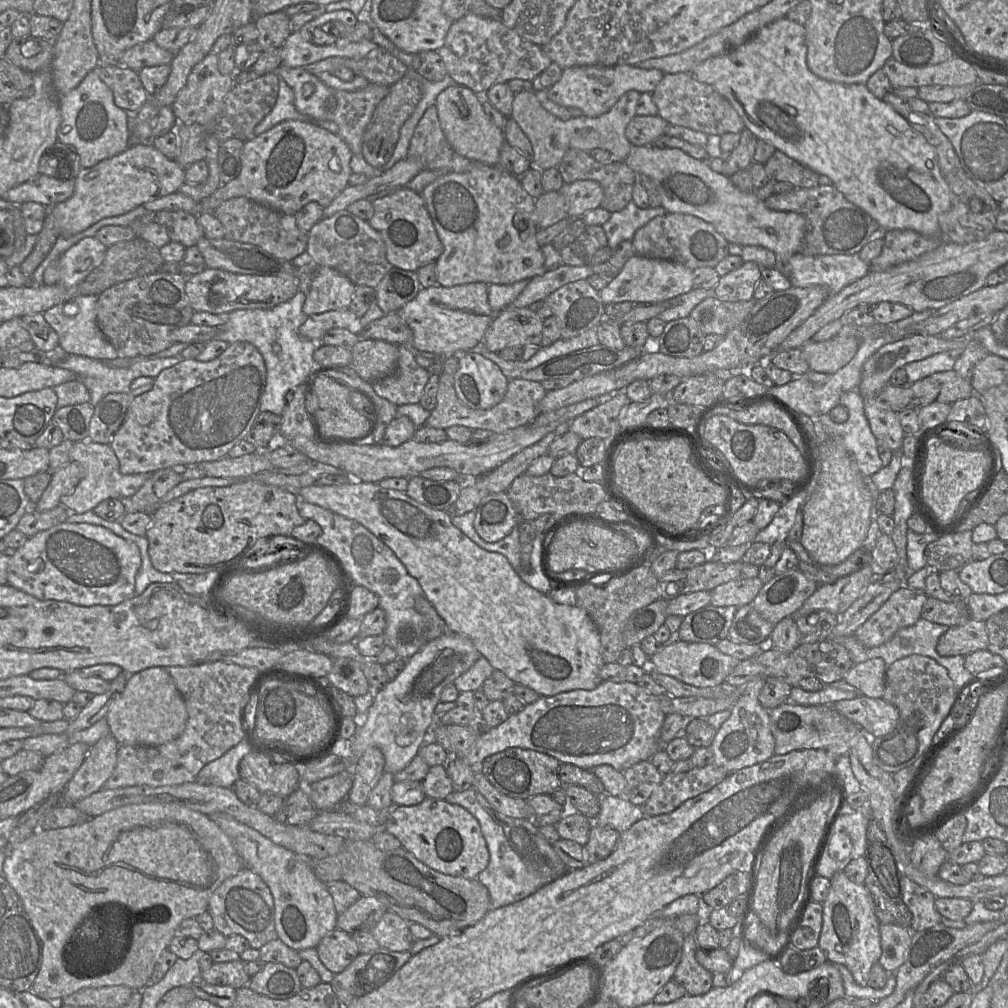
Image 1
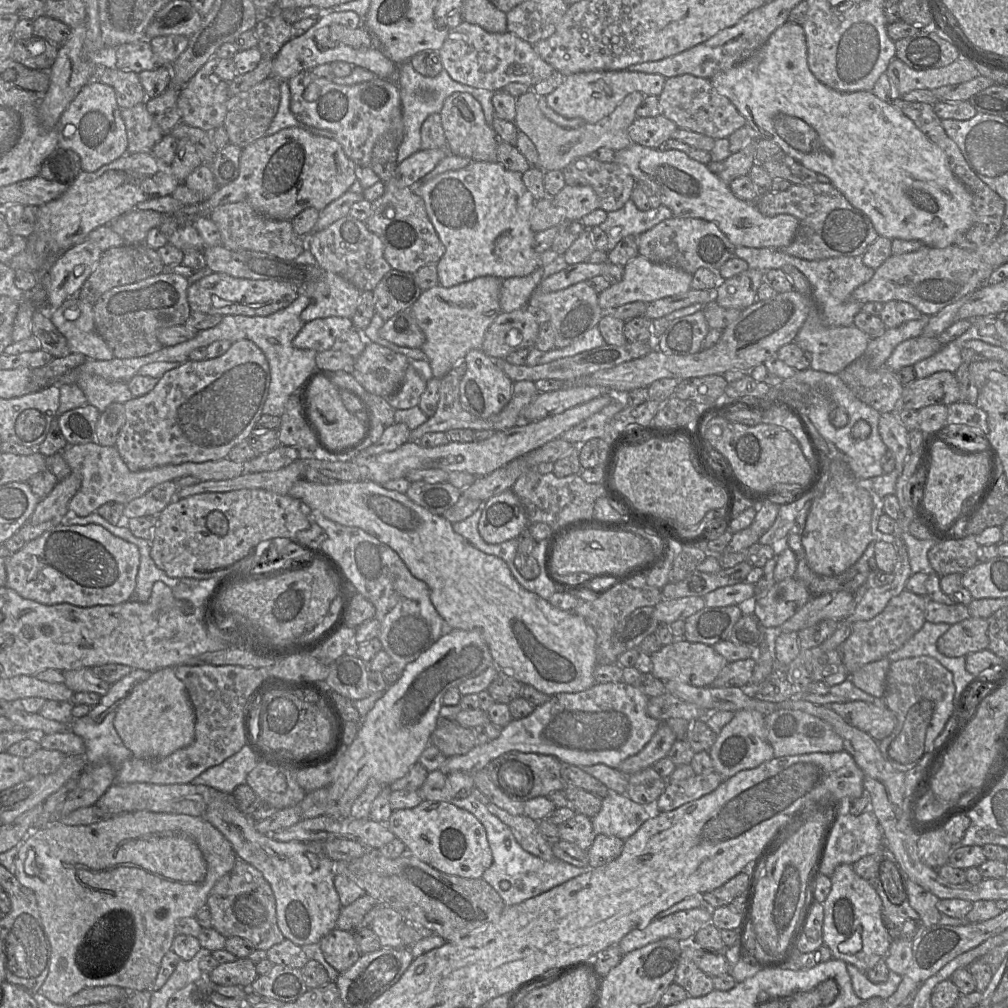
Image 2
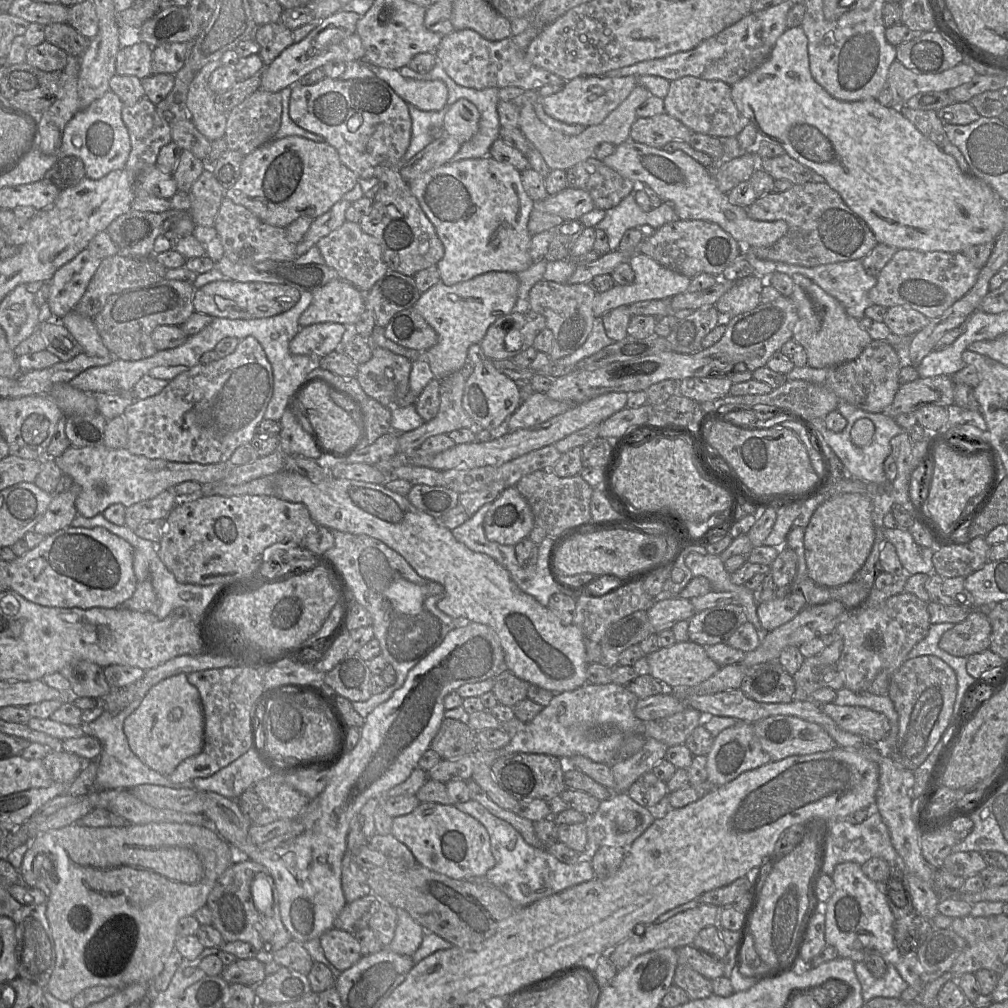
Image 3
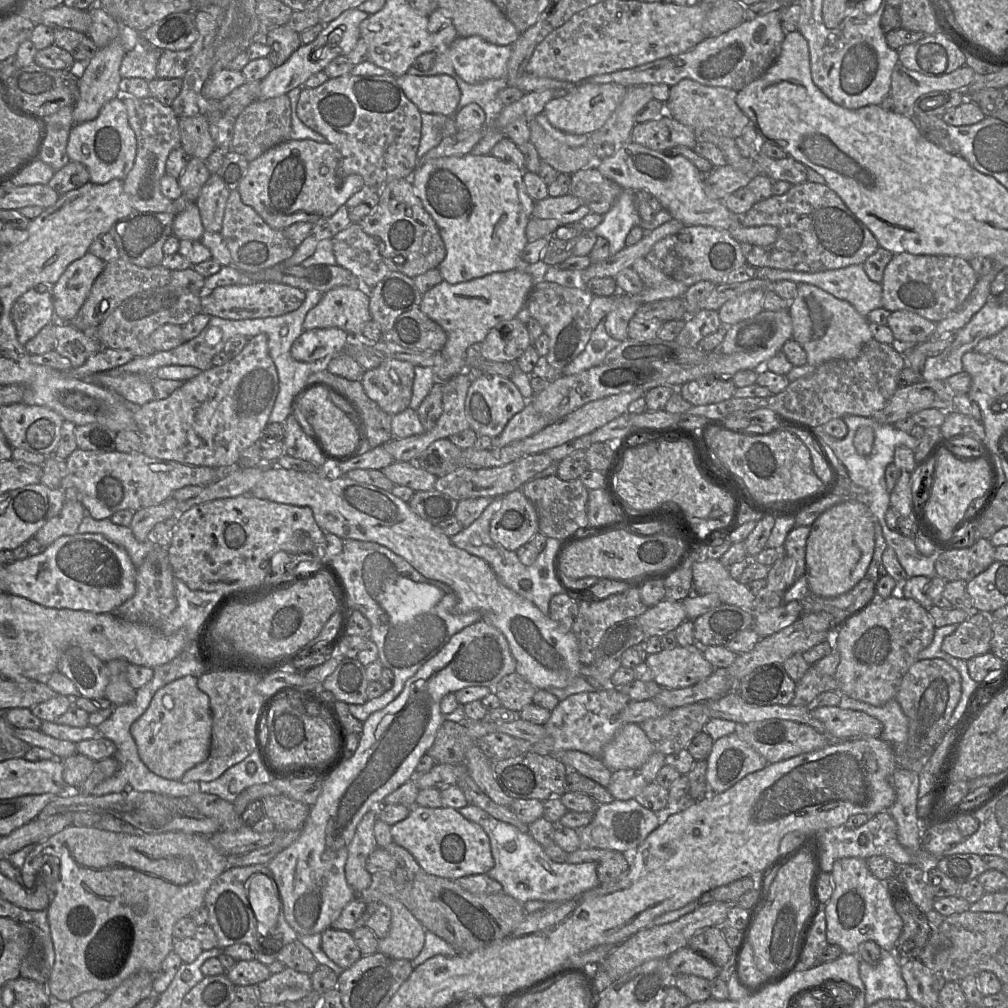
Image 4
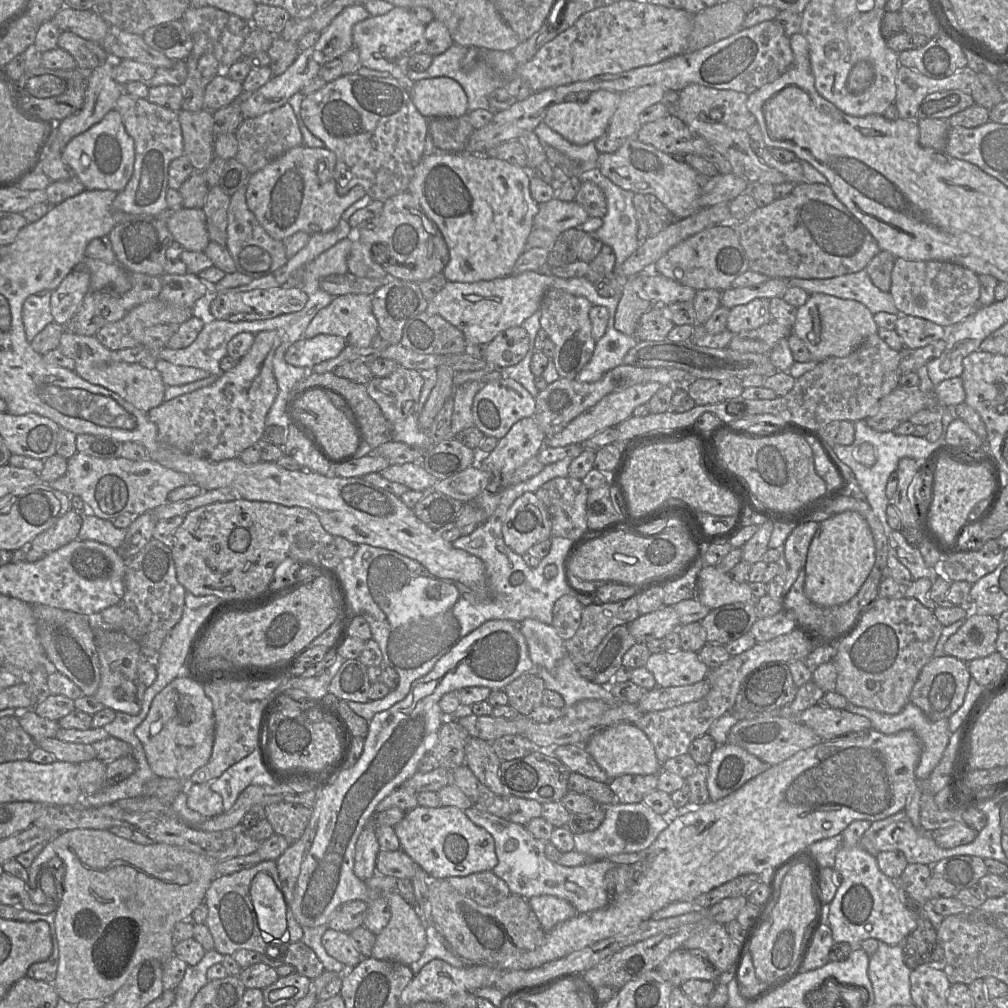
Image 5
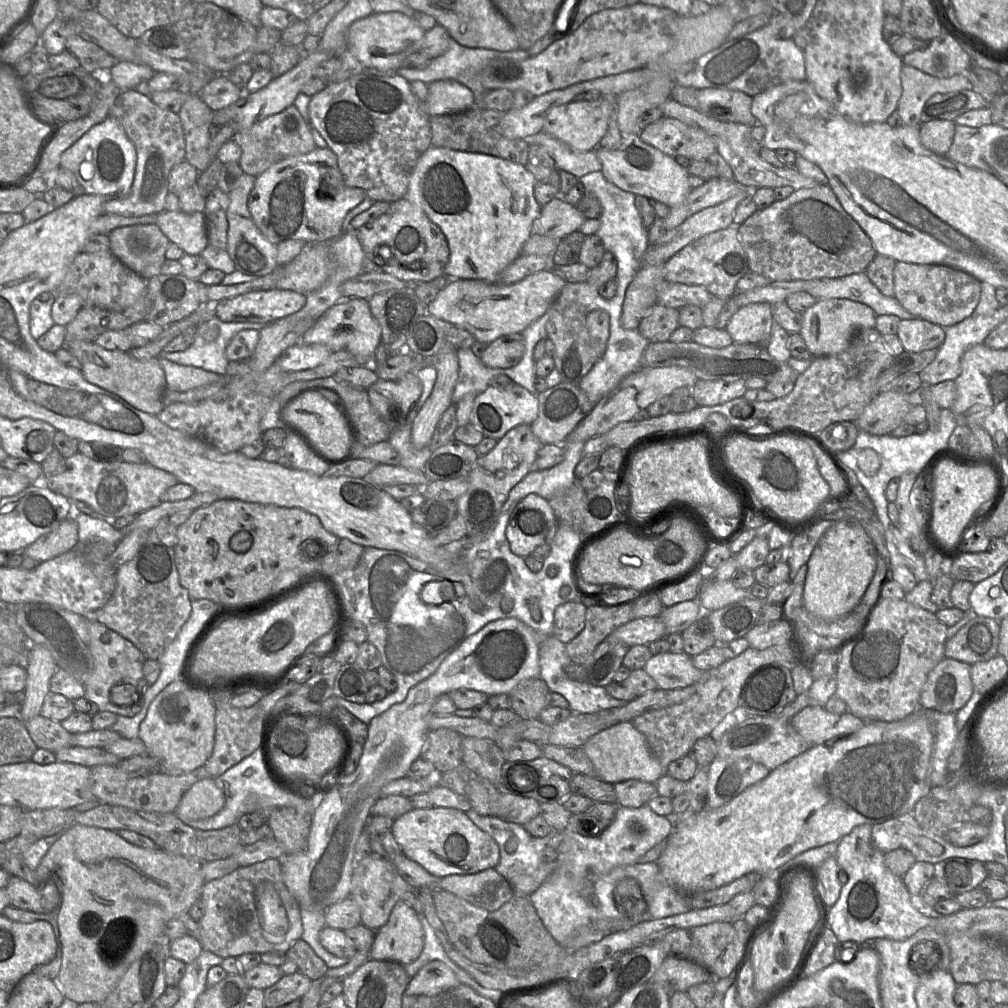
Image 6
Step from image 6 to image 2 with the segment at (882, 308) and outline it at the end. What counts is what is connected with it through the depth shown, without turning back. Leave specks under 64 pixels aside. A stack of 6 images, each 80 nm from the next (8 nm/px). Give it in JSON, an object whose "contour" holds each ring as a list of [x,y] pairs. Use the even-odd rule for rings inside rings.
{"contour":[[[784,252],[784,261],[806,276],[811,285],[812,299],[827,325],[834,327],[853,325],[854,317],[861,311],[864,303],[855,300],[852,293],[857,287],[868,282],[875,271],[863,263],[862,256],[842,256],[810,261]]]}

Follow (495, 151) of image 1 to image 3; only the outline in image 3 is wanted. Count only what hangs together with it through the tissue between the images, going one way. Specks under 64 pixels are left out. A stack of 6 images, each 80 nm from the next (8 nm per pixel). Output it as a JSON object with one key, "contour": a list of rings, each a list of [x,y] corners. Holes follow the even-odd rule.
{"contour":[[[459,99],[449,106],[443,122],[445,134],[456,138],[460,143],[468,142],[479,130],[480,112],[476,105],[467,99]]]}

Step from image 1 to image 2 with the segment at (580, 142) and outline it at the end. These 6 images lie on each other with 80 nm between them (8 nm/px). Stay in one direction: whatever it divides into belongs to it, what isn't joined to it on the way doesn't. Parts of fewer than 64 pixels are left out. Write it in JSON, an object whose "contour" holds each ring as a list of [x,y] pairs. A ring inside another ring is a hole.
{"contour":[[[529,90],[516,98],[516,118],[514,124],[535,145],[539,155],[540,168],[543,171],[562,171],[575,158],[589,156],[601,147],[611,148],[614,151],[620,151],[629,147],[632,141],[628,135],[628,128],[637,118],[636,110],[644,96],[642,92],[632,92],[624,98],[611,114],[598,122],[585,123],[577,128],[564,128],[543,114],[538,105],[537,95],[533,90]]]}

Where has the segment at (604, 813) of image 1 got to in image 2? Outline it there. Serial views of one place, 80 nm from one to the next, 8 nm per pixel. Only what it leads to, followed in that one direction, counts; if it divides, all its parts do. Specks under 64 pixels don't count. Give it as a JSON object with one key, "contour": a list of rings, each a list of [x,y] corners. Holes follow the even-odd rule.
{"contour":[[[609,793],[602,798],[600,811],[591,818],[594,834],[626,840],[648,820],[649,809],[632,801],[626,794]]]}

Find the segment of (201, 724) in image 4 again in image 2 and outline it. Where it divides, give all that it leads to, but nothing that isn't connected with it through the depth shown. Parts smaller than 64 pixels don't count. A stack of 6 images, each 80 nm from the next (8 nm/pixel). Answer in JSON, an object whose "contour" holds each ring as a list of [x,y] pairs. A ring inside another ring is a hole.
{"contour":[[[162,668],[151,672],[146,680],[133,688],[115,713],[114,727],[124,745],[137,758],[164,758],[189,746],[195,739],[195,712],[186,687],[174,674],[174,668]]]}

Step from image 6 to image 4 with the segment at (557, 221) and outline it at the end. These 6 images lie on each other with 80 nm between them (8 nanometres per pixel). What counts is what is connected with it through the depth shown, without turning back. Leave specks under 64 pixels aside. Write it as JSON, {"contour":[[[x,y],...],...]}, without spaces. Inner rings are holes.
{"contour":[[[569,193],[535,201],[532,216],[540,219],[555,219],[563,224],[569,224],[580,222],[590,212],[590,208],[582,199]]]}

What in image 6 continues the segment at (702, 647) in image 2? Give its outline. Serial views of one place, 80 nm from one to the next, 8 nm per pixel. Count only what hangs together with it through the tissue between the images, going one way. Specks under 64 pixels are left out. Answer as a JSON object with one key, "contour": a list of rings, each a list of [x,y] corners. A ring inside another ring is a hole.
{"contour":[[[669,651],[652,655],[643,669],[653,678],[660,689],[676,689],[693,685],[705,672],[697,669],[692,663],[692,657],[685,652],[671,653]]]}

